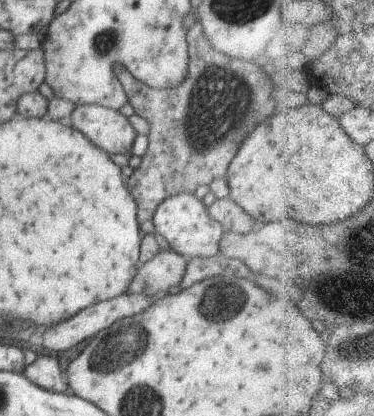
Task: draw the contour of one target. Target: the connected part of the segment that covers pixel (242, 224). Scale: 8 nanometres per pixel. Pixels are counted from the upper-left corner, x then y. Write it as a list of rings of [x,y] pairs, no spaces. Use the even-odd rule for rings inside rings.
[[[227,199],[215,200],[208,208],[211,219],[221,223],[224,233],[249,233],[255,225],[255,221],[233,201]]]

